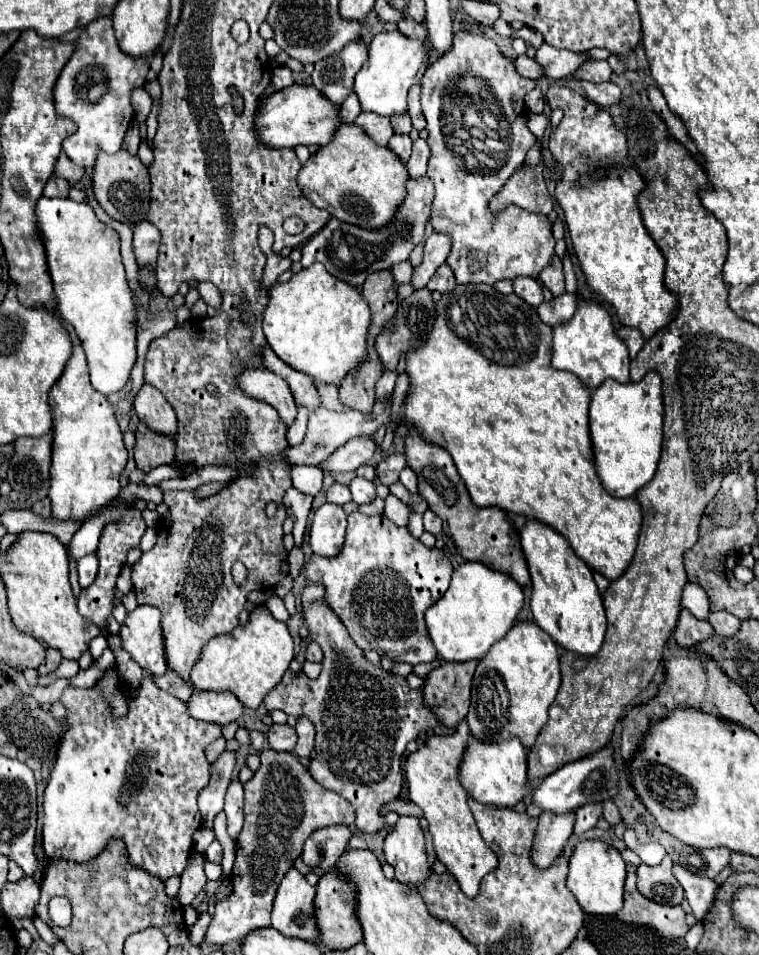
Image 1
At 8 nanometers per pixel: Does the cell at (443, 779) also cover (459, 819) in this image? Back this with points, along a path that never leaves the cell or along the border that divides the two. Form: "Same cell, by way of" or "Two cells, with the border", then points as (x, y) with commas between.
Same cell, by way of (451, 800)

